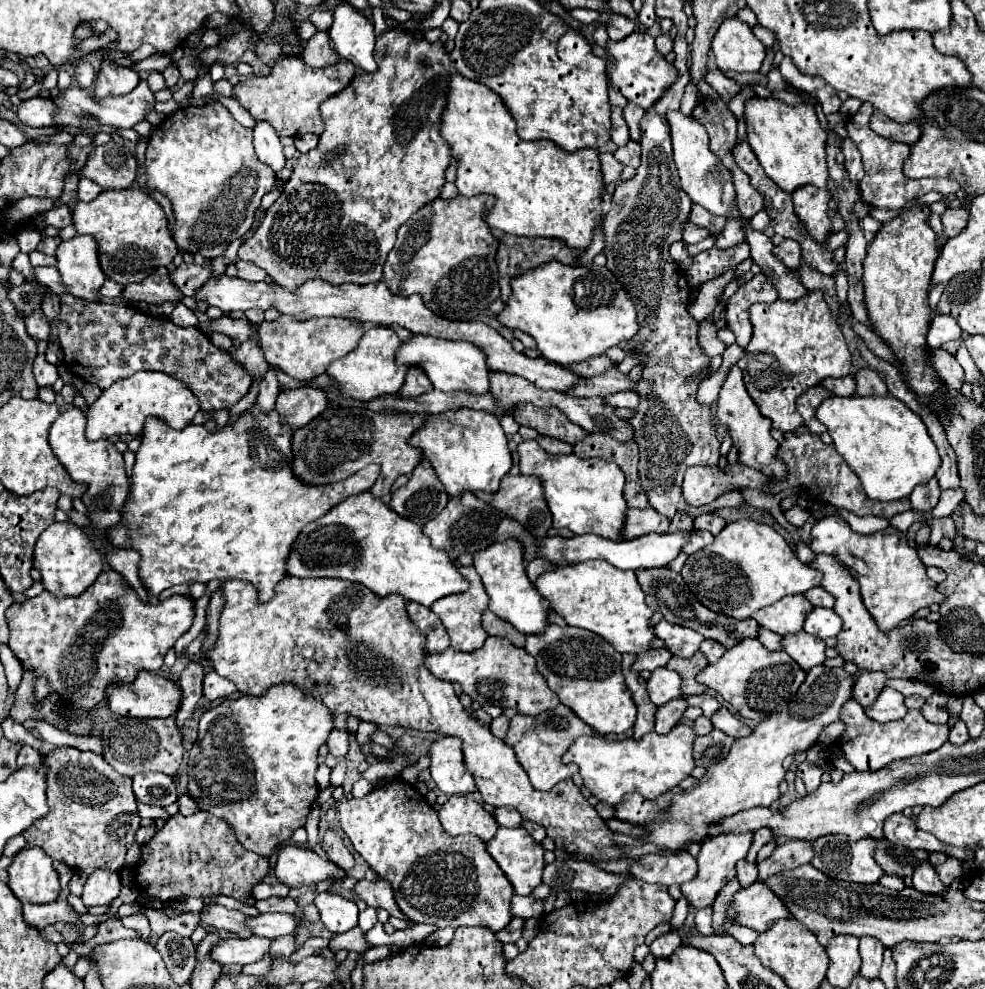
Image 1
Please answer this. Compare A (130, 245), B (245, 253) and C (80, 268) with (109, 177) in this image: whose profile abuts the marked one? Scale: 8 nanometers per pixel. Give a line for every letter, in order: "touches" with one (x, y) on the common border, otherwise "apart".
A: touches (118, 189)
B: apart
C: apart

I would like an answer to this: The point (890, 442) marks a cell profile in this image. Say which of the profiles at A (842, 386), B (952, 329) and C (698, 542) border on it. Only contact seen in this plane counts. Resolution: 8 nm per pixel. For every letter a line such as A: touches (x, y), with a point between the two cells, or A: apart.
A: touches (843, 396)
B: apart
C: apart

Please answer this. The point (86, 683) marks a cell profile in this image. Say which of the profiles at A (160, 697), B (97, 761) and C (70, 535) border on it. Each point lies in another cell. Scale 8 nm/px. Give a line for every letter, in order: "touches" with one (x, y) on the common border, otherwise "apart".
A: touches (126, 683)
B: apart
C: touches (68, 596)

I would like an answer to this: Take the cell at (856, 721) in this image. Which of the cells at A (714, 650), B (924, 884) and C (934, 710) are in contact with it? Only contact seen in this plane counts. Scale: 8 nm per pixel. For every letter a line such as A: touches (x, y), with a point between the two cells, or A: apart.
A: apart
B: apart
C: touches (931, 721)

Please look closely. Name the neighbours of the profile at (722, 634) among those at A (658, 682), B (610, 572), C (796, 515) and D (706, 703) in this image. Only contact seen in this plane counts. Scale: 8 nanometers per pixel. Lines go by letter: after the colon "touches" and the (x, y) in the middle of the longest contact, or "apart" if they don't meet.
A: apart
B: touches (643, 592)
C: apart
D: apart

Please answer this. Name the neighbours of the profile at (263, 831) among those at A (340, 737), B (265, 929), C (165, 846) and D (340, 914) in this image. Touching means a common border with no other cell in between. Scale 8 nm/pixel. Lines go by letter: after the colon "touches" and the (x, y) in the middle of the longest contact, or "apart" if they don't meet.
A: touches (329, 734)
B: apart
C: touches (233, 833)
D: apart

